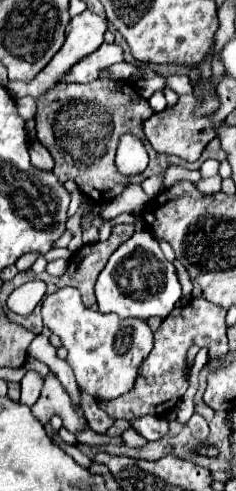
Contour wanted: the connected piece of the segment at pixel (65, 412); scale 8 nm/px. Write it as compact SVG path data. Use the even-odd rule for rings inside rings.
M45 376L45 384L41 390L39 400L33 404L31 408L33 416L41 422L47 424L51 420L51 416L59 414L65 428L69 428L71 434L75 434L77 430L85 428L87 424L73 412L73 406L69 404L69 394L63 390L61 382L55 376Z

